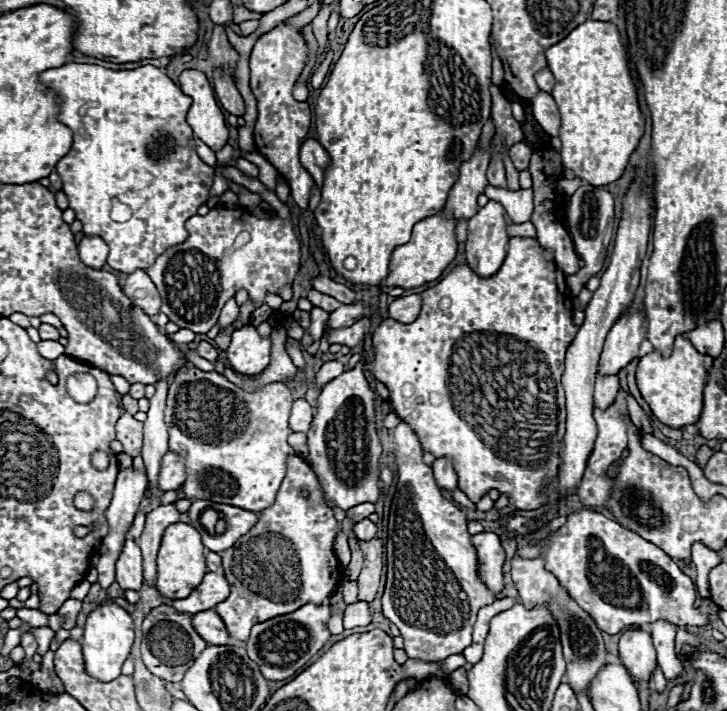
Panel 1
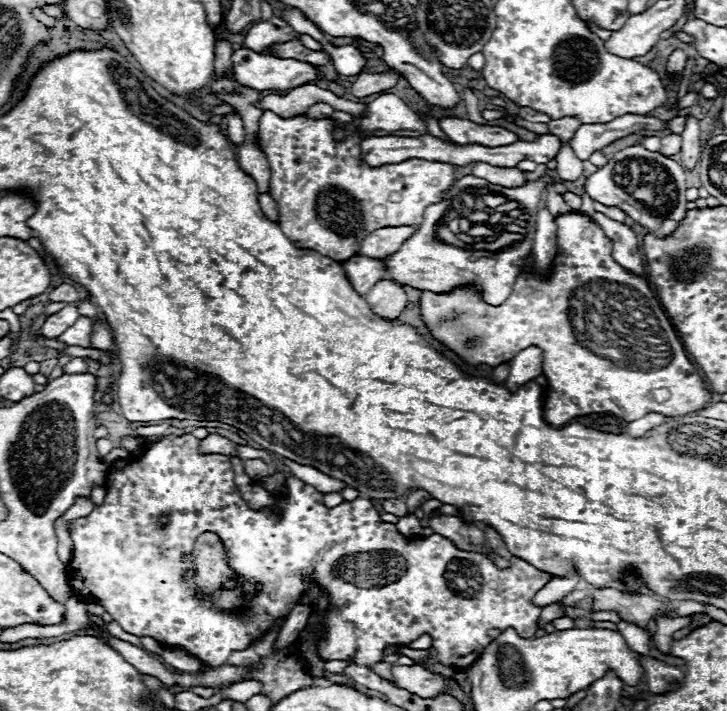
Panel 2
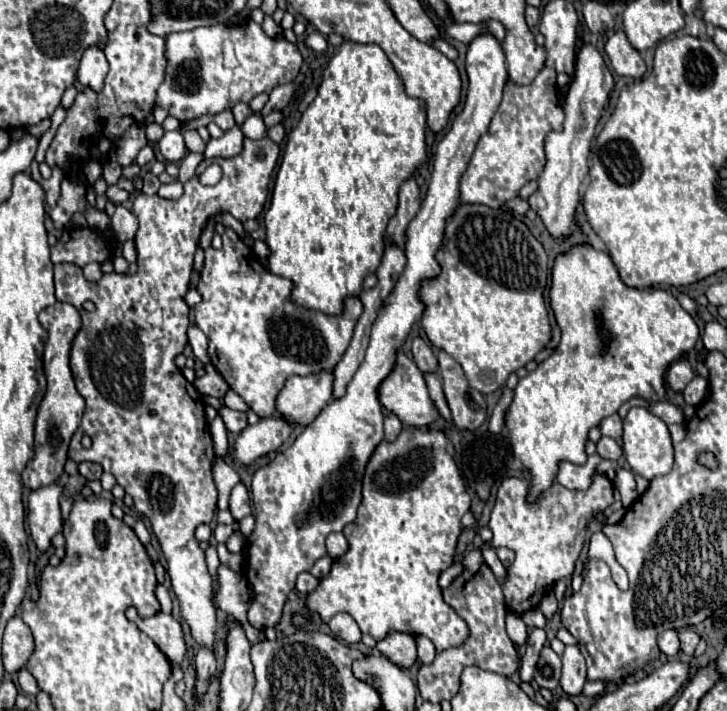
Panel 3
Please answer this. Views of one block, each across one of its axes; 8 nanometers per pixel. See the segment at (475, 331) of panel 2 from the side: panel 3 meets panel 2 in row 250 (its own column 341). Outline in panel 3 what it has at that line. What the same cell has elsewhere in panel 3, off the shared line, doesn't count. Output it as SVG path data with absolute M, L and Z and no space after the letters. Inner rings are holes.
M404 426L402 432L400 432L400 436L398 436L394 442L382 440L382 442L374 448L374 452L372 452L372 456L370 456L370 460L368 460L368 464L366 464L364 478L362 478L362 504L360 504L360 508L358 508L358 516L356 516L354 522L346 524L344 530L342 530L342 534L346 536L350 548L348 548L348 552L346 552L344 556L340 556L340 558L334 560L330 574L328 574L326 578L320 580L318 588L312 590L310 594L306 594L306 610L312 612L312 614L318 614L320 620L322 620L324 624L328 624L328 620L330 620L334 614L338 614L338 612L348 612L348 614L354 616L354 620L358 622L360 630L362 630L364 634L370 634L374 640L382 640L382 638L386 638L386 636L390 636L390 634L394 634L394 632L406 632L406 634L412 634L412 636L426 636L426 638L430 638L430 640L434 642L434 646L436 646L436 652L442 652L442 650L448 650L448 648L454 648L454 646L462 646L462 644L466 642L468 634L470 634L468 624L454 612L452 606L448 606L448 604L444 602L442 590L440 590L440 586L438 586L438 576L440 576L440 572L444 572L444 570L454 562L454 550L456 550L456 542L458 542L458 536L460 536L460 530L462 530L460 518L462 518L468 510L470 510L470 496L468 496L468 492L466 492L466 484L464 484L464 480L462 480L462 476L460 476L460 470L458 470L458 466L456 466L456 462L454 462L454 458L452 458L450 440L446 438L446 434L440 432L440 430L420 430L420 428L408 428L408 426ZM410 456L414 456L414 464L404 464L402 458L410 458ZM400 474L422 474L422 478L416 478L412 484L404 486L404 484L400 482L400 478L402 478Z

